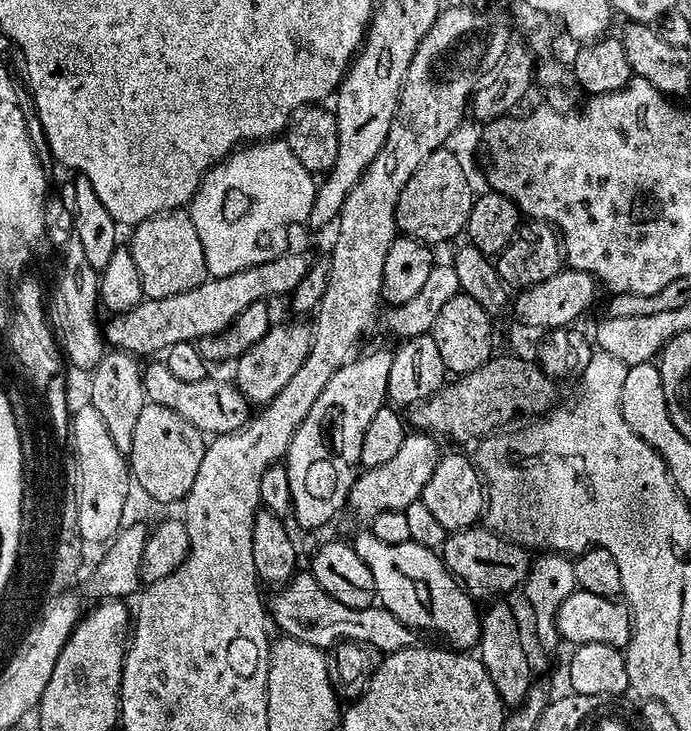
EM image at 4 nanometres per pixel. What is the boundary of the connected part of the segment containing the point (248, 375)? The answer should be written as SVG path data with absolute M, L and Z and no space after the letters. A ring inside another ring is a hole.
M280 324L272 326L268 333L252 345L235 361L236 389L246 397L249 405L267 406L271 400L294 378L294 374L306 362L312 349L312 324Z

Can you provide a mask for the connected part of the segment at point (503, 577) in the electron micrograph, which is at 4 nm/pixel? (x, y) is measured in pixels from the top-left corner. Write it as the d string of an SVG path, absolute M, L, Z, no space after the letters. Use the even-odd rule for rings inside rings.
M487 526L464 528L444 541L442 559L448 571L473 594L508 592L525 583L530 569L529 553L521 545L504 539Z

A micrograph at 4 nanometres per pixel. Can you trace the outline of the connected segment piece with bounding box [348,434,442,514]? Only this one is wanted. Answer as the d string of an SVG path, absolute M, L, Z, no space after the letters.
M432 434L428 436L405 435L398 454L390 458L377 468L364 468L357 475L354 486L348 492L348 504L364 504L368 514L378 512L402 512L410 507L415 500L420 499L426 482L430 482L430 474L434 474L434 468L438 466L442 455L442 449L436 445L437 437Z

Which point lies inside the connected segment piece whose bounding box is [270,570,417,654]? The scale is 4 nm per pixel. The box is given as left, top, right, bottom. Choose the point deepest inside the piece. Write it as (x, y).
(304, 611)

